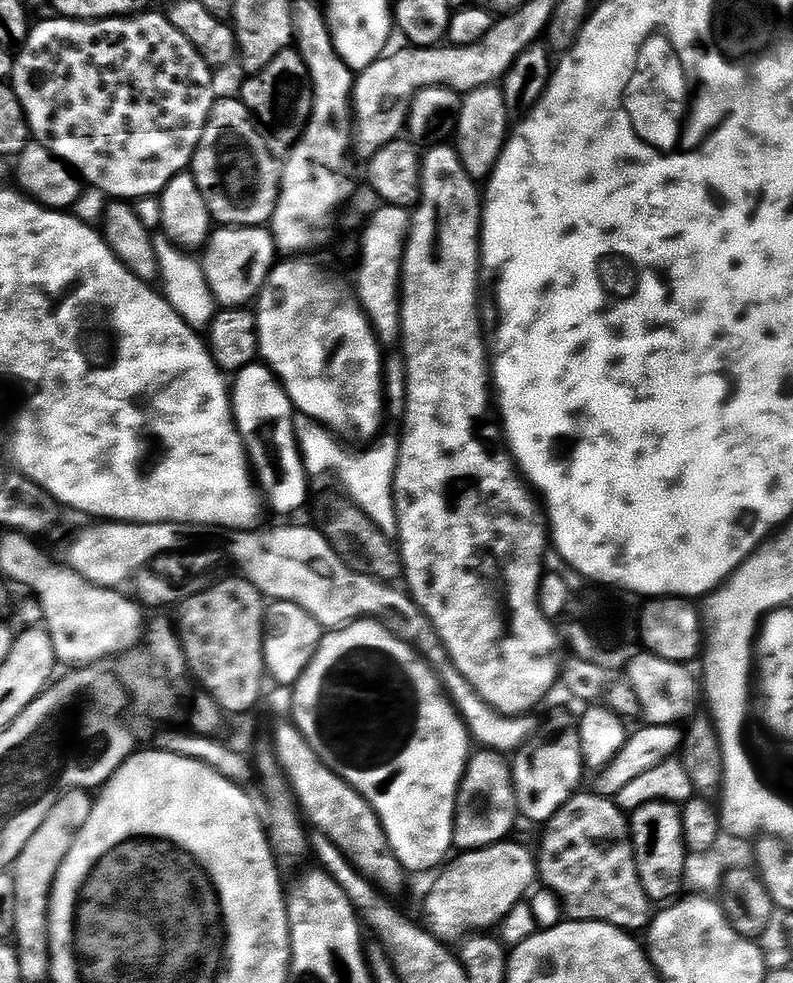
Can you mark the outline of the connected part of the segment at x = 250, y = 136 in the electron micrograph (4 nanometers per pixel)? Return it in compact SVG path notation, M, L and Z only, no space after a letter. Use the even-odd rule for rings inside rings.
M238 98L217 99L202 130L190 171L213 221L220 226L258 228L267 225L274 214L280 193L281 165L271 156L254 127L252 113Z

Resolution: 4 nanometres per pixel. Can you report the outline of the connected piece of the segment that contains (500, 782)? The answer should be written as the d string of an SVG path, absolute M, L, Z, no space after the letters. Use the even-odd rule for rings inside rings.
M476 750L471 753L464 777L456 799L456 817L454 818L454 834L452 843L457 849L472 852L475 848L485 848L491 844L507 841L512 832L512 820L508 817L510 808L510 764L503 755L491 750Z

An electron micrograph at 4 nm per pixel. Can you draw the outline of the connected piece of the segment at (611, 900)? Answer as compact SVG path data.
M581 790L562 805L558 814L550 817L542 832L544 837L540 840L540 852L538 848L538 880L558 901L567 919L606 922L633 934L647 929L654 915L654 904L648 899L646 890L642 890L642 882L638 878L629 817L618 807L615 799L592 790Z

